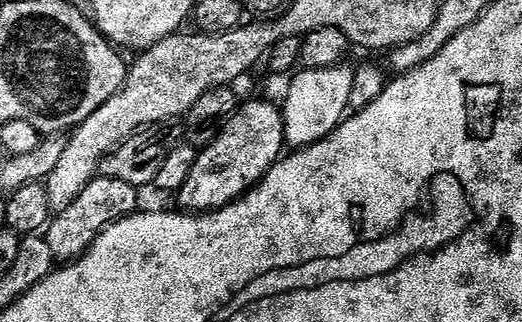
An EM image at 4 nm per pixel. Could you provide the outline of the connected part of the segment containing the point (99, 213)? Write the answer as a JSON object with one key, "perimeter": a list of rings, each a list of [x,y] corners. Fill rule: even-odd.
{"perimeter":[[[106,177],[91,179],[89,185],[81,191],[81,197],[77,197],[77,201],[73,201],[73,205],[69,205],[64,211],[58,212],[45,228],[45,238],[49,241],[49,249],[53,249],[55,260],[80,259],[109,224],[116,223],[118,219],[125,219],[140,210],[139,195],[140,188],[125,181]]]}

